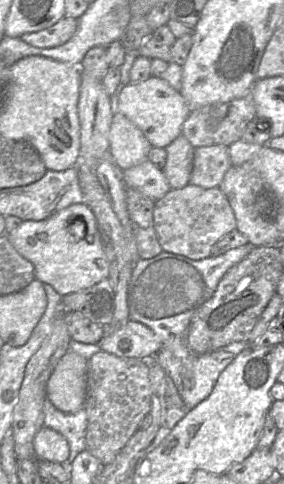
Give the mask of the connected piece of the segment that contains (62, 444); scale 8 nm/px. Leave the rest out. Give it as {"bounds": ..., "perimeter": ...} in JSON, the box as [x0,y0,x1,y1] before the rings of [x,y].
{"bounds":[33,426,70,463],"perimeter":[[[43,426],[33,440],[33,454],[37,459],[64,463],[67,461],[70,448],[67,440],[60,433]]]}

